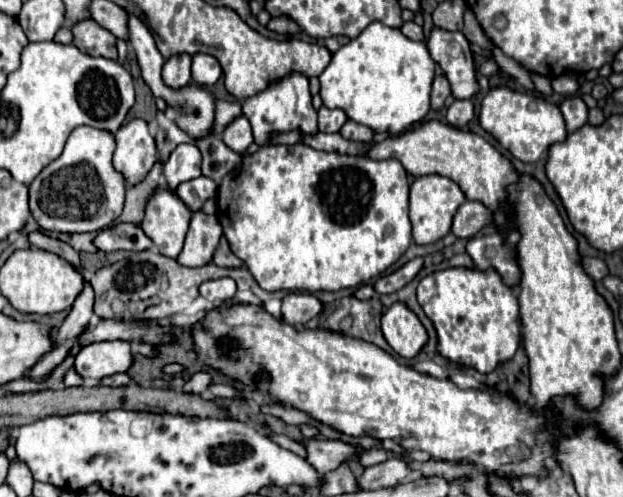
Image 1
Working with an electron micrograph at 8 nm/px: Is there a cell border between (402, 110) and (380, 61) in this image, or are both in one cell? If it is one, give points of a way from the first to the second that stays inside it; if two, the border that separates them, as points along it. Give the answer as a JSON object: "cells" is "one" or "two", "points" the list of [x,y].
{"cells":"one","points":[[392,86]]}

